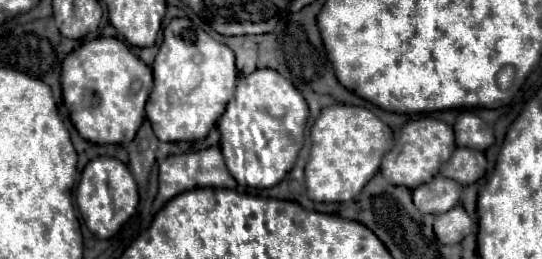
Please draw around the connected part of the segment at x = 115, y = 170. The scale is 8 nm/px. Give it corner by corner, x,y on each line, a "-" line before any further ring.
98,157
82,171
80,183
76,189
76,203
78,211
86,223
86,227
98,237
98,239
110,239
122,226
134,215
138,205
138,187
128,171
128,167
116,158

